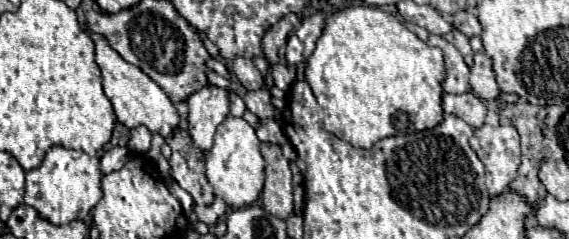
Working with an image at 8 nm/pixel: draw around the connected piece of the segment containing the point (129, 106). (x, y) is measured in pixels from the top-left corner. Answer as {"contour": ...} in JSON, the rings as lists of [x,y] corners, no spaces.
{"contour":[[[90,32],[90,36],[96,44],[96,62],[102,70],[104,94],[110,98],[118,122],[128,128],[146,126],[152,134],[160,134],[160,136],[168,138],[178,128],[180,116],[178,116],[174,104],[170,102],[170,98],[166,96],[166,92],[152,78],[148,78],[138,66],[128,64],[116,50],[112,50],[104,36],[94,34],[94,32]]]}

